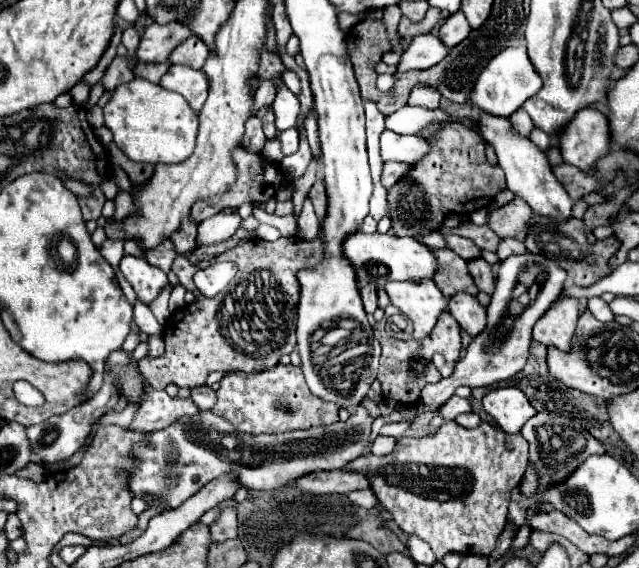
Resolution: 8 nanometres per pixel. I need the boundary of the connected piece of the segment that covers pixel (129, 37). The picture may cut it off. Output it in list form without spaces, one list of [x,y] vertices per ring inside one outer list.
[[[126,28],[124,34],[122,34],[122,44],[128,48],[130,56],[134,56],[134,52],[138,48],[138,42],[140,42],[140,36],[138,36],[136,28]]]

